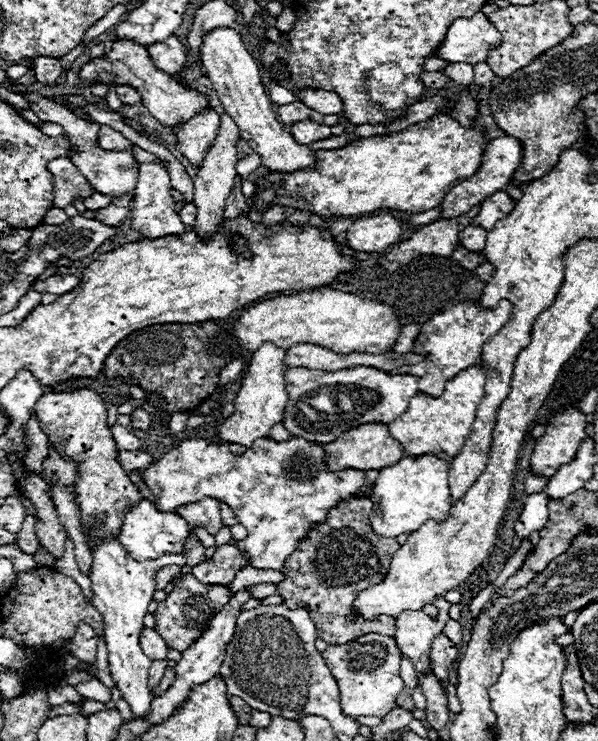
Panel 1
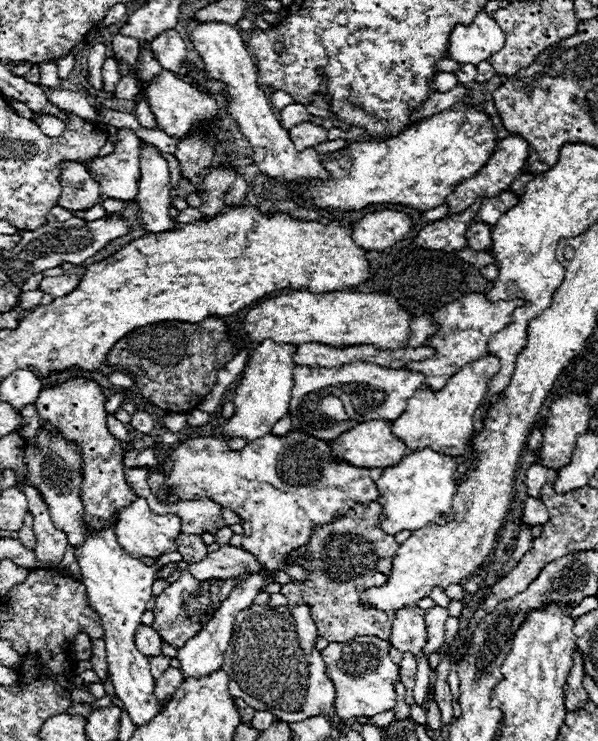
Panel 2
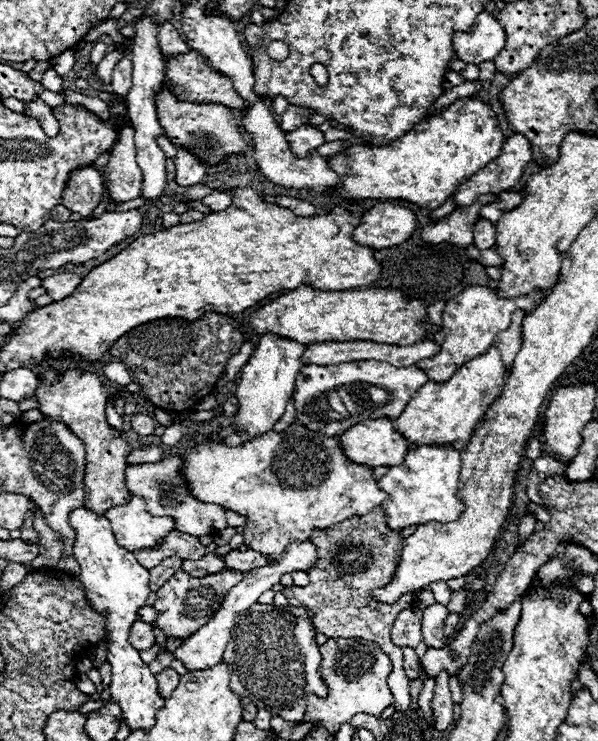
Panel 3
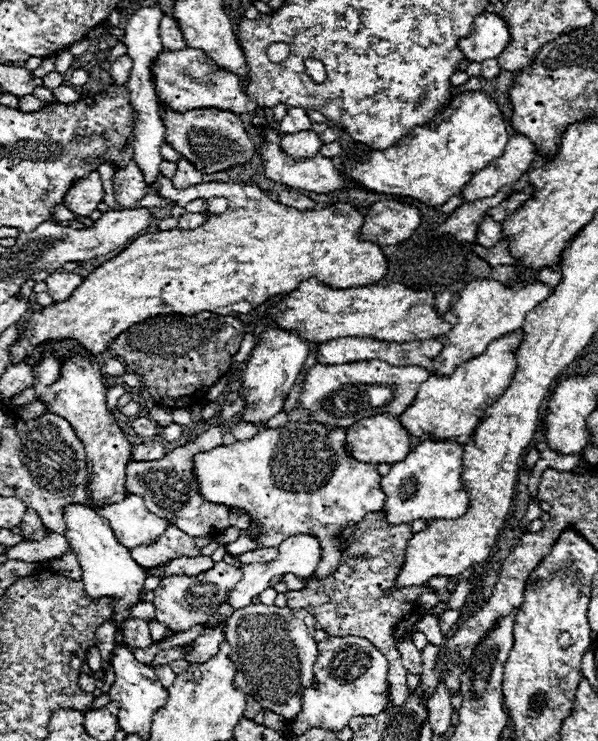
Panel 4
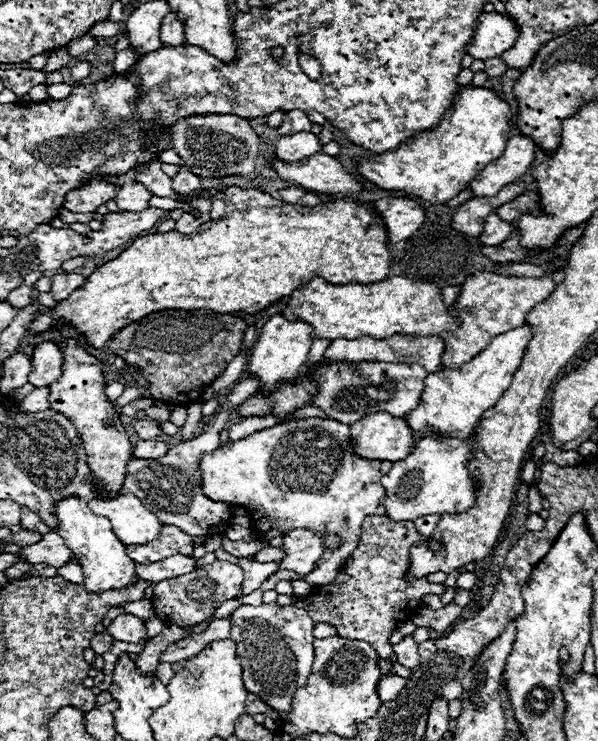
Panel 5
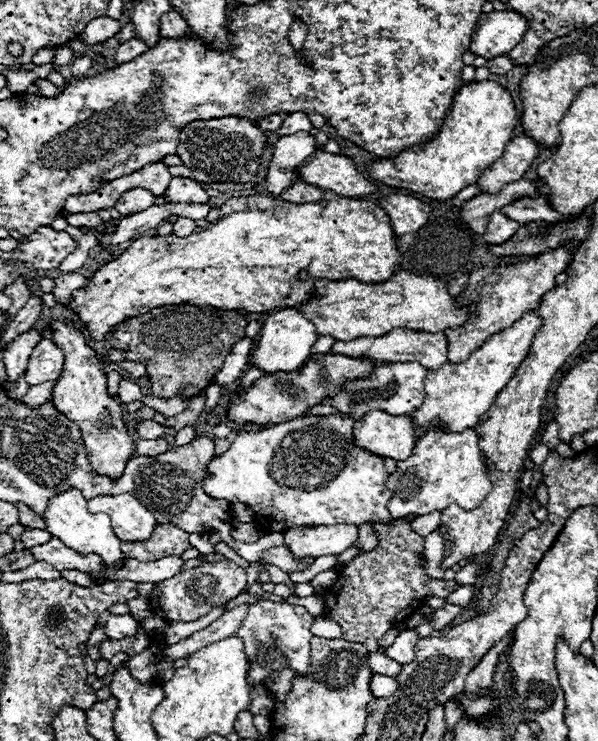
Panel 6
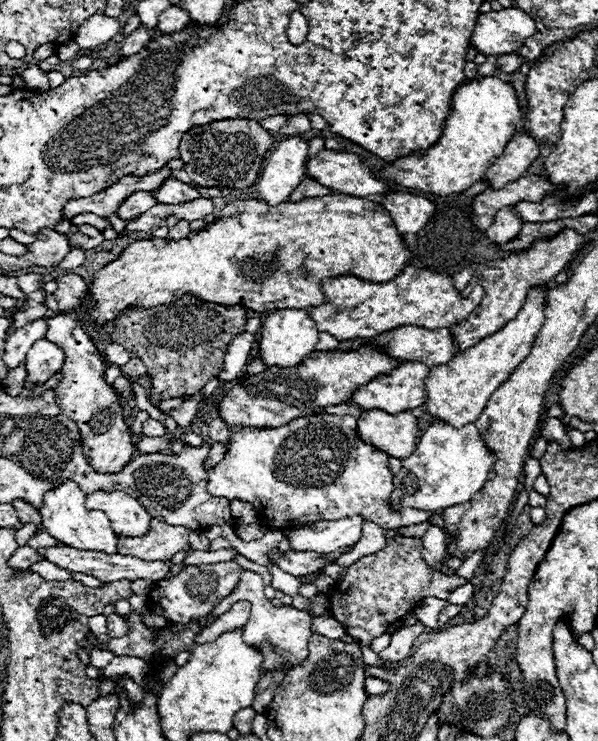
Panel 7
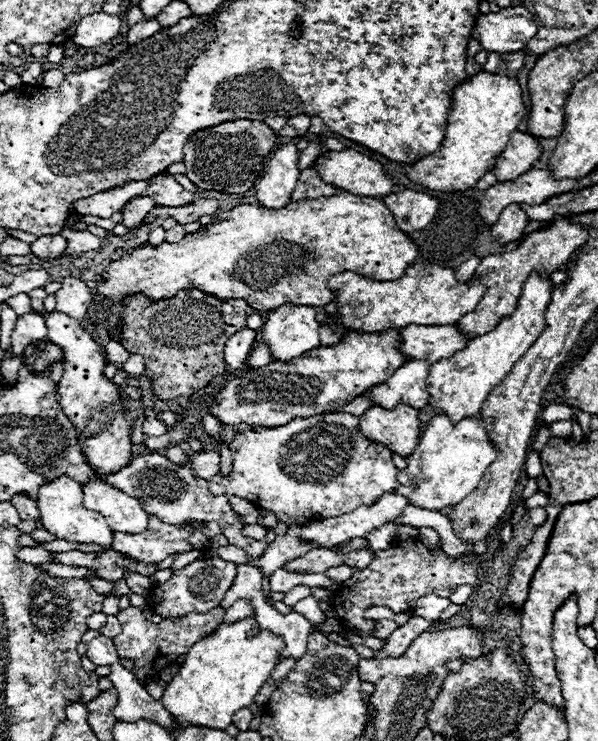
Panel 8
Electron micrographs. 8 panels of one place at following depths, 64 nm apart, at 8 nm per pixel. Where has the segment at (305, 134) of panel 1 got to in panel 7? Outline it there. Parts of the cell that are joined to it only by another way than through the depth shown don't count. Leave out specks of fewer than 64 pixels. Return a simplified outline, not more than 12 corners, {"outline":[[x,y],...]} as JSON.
{"outline":[[308,142],[276,144],[258,194],[276,206],[304,178]]}

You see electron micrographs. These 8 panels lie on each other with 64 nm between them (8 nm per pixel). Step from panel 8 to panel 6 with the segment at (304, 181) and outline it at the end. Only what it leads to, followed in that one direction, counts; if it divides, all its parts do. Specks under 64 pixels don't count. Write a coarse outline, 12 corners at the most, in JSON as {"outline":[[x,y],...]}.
{"outline":[[296,182],[282,198],[304,204],[324,198],[324,190]]}

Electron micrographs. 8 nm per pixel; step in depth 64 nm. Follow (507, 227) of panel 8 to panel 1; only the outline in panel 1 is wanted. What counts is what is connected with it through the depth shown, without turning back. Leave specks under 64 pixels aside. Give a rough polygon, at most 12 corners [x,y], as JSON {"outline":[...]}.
{"outline":[[470,224],[460,232],[460,244],[482,252],[486,244],[484,228]]}

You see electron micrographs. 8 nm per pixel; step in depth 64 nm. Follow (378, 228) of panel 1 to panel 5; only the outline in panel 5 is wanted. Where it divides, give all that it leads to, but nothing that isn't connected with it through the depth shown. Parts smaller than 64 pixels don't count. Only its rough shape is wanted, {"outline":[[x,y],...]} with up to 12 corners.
{"outline":[[382,198],[374,206],[390,242],[412,236],[426,210],[408,198]]}

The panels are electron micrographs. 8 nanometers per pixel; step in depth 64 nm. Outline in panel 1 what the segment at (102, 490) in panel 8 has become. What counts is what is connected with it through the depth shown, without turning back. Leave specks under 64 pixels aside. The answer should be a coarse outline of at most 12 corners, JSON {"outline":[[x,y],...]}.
{"outline":[[150,500],[126,512],[118,540],[136,560],[182,554],[184,518]]}

